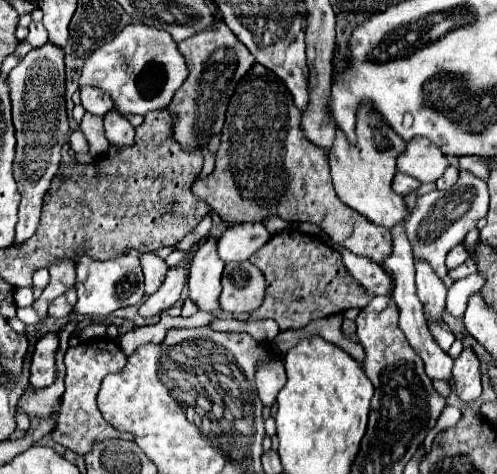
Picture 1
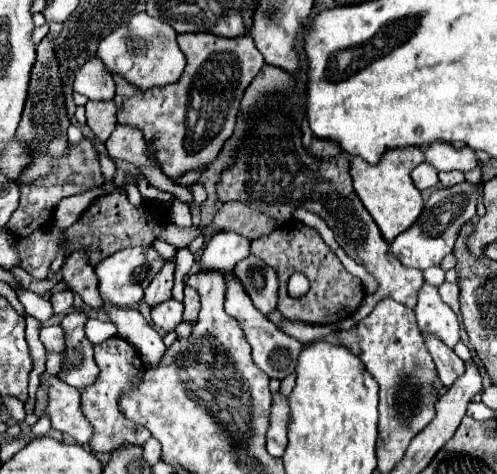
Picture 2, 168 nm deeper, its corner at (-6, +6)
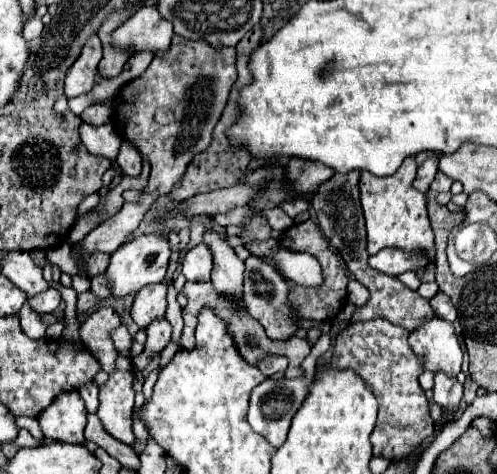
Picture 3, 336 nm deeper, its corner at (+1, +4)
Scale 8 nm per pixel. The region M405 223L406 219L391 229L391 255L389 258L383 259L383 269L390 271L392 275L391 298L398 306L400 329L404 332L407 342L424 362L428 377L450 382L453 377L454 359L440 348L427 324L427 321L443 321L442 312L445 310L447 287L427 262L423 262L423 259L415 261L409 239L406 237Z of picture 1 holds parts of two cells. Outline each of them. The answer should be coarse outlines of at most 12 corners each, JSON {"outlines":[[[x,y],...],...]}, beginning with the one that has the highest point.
{"outlines":[[[406,219],[391,229],[391,298],[428,377],[450,382],[454,359],[432,336],[415,291]],[[423,259],[415,291],[427,321],[441,322],[447,287]]]}

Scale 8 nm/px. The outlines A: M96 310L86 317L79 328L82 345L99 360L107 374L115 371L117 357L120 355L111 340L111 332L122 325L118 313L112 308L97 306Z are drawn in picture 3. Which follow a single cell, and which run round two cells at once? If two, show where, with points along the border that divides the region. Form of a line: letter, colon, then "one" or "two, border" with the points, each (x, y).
A: one

